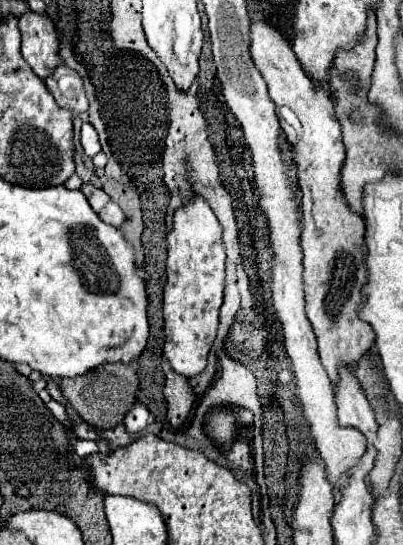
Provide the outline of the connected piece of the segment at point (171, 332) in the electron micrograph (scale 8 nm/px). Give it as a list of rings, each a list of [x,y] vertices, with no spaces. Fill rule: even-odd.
[[[195,196],[175,212],[173,228],[167,234],[167,284],[163,298],[163,354],[173,370],[185,378],[197,376],[207,366],[207,356],[213,346],[219,308],[223,304],[225,288],[225,248],[221,238],[221,224],[211,206]]]

